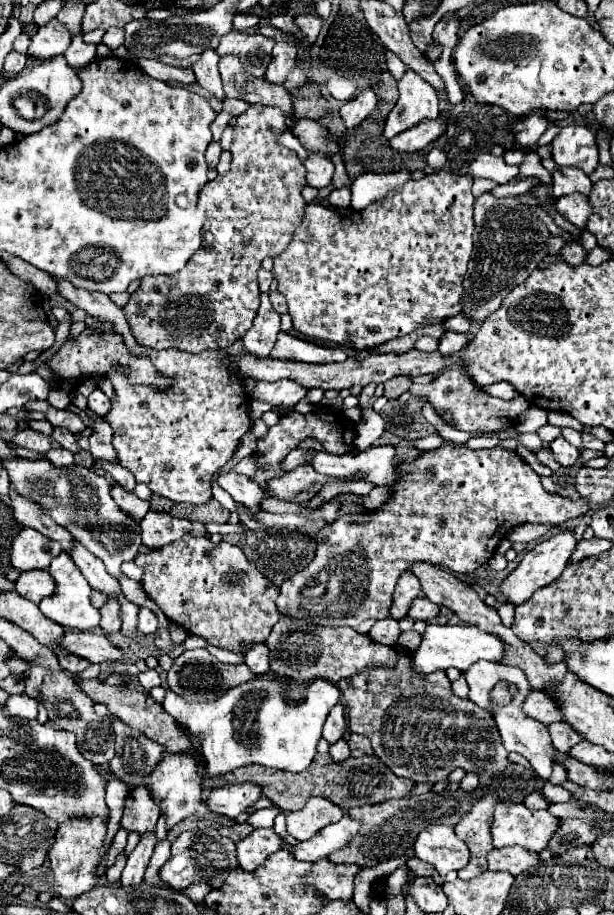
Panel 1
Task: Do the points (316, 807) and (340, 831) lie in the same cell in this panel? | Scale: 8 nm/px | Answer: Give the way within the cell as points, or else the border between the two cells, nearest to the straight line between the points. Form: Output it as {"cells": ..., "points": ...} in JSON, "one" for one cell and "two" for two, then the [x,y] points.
{"cells":"two","points":[[299,841],[310,840],[319,830],[342,819],[344,813]]}

